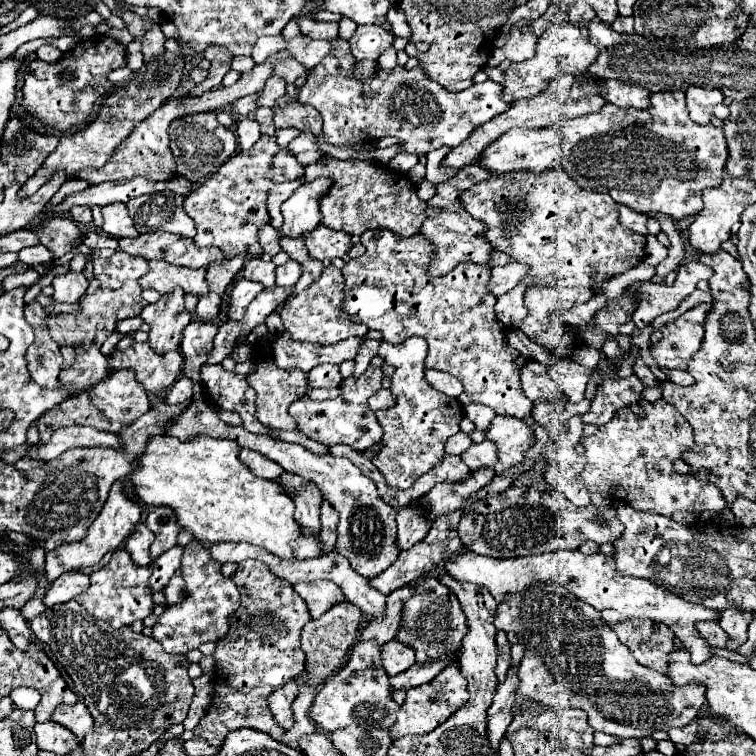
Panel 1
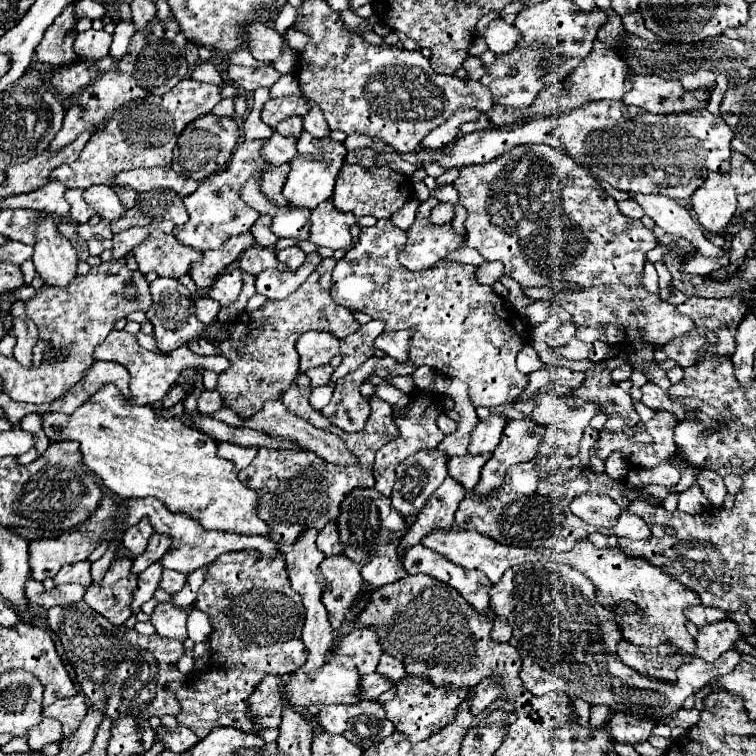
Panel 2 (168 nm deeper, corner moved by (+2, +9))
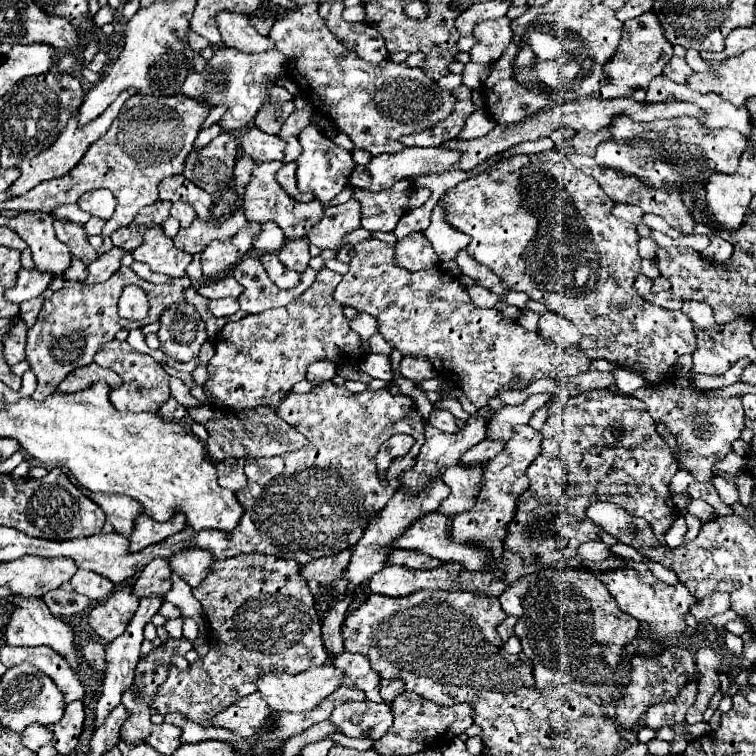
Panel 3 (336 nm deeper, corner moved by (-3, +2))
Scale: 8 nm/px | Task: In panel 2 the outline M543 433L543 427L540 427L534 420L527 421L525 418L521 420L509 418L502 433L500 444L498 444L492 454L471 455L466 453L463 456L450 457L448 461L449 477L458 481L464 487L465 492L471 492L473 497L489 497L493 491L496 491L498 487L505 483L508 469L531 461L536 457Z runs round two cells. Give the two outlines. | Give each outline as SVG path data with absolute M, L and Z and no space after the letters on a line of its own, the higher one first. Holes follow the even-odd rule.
M509 418L500 444L481 469L479 484L471 491L473 497L491 496L493 491L505 483L508 469L534 459L543 433L543 427L534 420Z
M466 453L463 456L450 457L448 461L449 477L458 481L465 492L471 492L476 484L479 484L481 469L490 460L491 453L471 455Z

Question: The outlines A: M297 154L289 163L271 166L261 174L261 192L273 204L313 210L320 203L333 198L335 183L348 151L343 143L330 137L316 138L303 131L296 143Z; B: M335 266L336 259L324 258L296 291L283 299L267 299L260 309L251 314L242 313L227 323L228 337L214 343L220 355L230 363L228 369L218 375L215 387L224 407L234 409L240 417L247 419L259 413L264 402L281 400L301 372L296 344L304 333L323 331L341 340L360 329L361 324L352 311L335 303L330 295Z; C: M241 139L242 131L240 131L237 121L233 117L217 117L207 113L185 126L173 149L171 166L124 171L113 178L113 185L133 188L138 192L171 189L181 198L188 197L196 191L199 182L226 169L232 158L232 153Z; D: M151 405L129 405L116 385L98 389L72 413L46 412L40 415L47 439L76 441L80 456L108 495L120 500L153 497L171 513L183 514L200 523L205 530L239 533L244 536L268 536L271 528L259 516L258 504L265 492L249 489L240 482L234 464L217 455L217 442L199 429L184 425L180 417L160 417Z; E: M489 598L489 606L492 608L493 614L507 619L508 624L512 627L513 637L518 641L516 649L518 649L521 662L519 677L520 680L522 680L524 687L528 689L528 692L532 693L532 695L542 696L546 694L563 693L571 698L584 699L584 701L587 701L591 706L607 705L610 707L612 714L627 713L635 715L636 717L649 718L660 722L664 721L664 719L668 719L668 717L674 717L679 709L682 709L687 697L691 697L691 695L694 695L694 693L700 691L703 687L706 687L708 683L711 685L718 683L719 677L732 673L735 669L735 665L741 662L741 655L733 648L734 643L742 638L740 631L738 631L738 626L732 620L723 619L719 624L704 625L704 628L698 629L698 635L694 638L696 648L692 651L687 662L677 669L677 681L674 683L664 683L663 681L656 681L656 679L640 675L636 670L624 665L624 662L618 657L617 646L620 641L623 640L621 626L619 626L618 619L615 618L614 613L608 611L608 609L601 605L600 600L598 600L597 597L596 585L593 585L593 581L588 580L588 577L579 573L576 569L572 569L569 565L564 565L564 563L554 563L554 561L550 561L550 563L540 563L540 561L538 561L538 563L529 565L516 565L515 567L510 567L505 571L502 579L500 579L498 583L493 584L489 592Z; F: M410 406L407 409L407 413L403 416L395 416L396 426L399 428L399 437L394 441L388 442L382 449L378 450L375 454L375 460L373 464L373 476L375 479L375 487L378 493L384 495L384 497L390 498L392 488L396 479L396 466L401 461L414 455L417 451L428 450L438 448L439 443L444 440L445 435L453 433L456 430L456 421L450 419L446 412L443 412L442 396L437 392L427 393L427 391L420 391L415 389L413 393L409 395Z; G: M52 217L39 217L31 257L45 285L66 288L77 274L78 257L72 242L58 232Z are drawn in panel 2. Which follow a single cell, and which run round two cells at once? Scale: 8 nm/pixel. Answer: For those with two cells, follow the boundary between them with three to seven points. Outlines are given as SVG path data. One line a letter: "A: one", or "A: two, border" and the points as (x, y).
A: two, border (289, 164), (289, 170), (282, 187), (283, 196), (288, 203)
B: one
C: two, border (170, 166), (177, 172), (198, 182)
D: one
E: two, border (733, 648), (725, 650), (711, 662), (699, 657), (690, 658)
F: two, border (442, 412), (435, 419), (435, 425), (444, 435)
G: one

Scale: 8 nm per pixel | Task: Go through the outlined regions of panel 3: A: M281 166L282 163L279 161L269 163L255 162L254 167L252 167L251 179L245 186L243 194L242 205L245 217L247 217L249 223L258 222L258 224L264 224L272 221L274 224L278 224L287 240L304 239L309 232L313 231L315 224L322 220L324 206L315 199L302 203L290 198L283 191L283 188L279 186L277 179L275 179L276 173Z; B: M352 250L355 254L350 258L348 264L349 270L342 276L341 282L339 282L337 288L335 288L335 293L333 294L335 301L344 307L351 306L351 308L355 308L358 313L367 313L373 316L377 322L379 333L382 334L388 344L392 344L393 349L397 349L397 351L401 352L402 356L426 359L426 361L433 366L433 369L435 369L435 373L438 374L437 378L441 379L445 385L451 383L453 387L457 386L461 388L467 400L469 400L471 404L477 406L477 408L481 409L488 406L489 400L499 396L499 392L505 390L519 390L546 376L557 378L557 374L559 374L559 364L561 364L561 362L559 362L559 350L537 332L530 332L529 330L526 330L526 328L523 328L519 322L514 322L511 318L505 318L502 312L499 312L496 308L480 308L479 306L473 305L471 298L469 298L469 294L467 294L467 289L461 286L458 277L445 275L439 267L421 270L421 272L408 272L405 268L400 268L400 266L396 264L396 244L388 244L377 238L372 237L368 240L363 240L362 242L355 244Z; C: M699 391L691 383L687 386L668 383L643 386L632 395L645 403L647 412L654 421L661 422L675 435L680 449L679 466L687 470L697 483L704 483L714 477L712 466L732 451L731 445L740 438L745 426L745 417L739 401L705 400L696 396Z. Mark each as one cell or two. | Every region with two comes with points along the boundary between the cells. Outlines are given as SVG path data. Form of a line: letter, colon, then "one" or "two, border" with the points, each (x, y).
A: one
B: one
C: one

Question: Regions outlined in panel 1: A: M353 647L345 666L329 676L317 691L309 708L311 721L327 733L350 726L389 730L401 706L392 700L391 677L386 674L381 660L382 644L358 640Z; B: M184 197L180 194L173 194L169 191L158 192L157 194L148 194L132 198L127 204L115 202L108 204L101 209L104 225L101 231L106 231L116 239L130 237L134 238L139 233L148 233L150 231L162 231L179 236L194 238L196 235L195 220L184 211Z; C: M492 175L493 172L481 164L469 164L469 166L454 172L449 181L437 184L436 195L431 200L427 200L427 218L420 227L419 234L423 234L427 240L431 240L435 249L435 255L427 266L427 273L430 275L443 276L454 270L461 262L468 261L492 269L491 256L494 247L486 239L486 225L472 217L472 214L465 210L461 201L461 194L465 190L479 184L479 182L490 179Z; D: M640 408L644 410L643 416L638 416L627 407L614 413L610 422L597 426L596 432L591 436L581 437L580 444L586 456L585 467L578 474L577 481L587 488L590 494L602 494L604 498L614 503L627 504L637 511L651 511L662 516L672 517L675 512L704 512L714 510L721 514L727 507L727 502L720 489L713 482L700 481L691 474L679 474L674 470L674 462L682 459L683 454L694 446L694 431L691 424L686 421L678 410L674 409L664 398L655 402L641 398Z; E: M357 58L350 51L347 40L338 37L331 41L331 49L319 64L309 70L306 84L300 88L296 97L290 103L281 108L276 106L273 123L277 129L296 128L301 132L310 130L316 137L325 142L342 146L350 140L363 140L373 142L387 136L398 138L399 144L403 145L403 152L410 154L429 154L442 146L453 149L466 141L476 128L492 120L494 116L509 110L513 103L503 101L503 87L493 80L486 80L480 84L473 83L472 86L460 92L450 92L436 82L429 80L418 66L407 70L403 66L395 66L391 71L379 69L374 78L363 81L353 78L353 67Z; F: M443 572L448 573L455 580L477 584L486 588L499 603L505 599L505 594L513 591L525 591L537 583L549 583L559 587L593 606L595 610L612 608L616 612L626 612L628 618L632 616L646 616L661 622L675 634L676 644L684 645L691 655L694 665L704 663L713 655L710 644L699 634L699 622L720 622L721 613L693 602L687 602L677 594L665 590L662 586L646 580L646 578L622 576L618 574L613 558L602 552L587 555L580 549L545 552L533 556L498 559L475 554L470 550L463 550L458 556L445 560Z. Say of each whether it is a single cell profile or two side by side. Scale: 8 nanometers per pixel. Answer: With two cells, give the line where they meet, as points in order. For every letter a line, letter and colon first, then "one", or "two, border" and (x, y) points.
A: one
B: two, border (127, 204), (129, 216), (133, 224), (140, 231)
C: one
D: one
E: two, border (295, 98), (303, 104), (310, 105), (318, 113), (322, 121), (322, 137)
F: one

